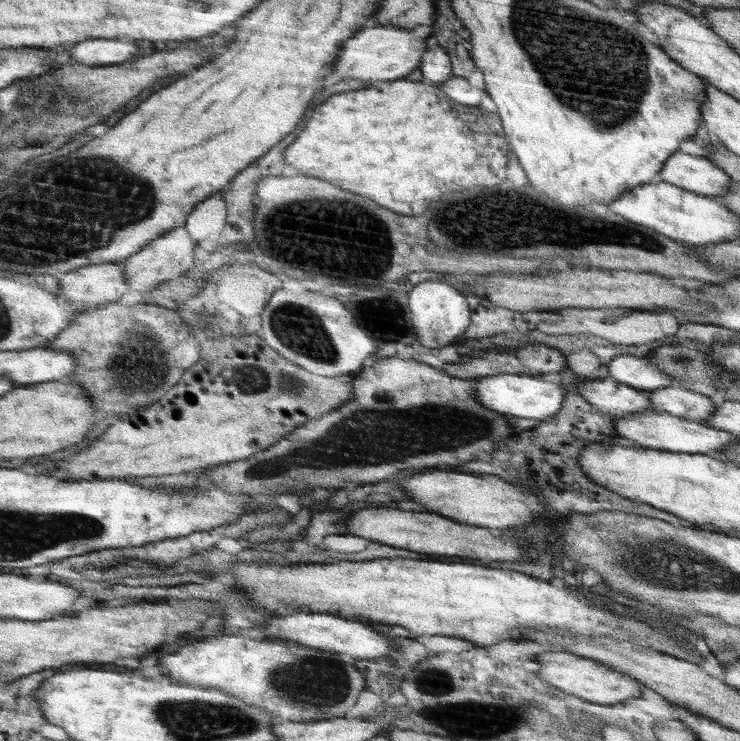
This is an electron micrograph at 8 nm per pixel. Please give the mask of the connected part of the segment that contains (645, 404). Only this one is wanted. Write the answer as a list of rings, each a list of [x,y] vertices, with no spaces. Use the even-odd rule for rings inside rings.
[[[612,377],[584,379],[577,385],[575,392],[607,413],[640,414],[653,409],[648,391],[619,383]]]

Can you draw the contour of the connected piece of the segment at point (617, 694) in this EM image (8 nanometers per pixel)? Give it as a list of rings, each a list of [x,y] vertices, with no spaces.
[[[548,649],[536,657],[540,669],[538,675],[548,681],[550,685],[560,688],[561,691],[574,694],[584,700],[592,700],[598,704],[618,704],[630,698],[638,698],[642,694],[644,687],[639,680],[610,667],[606,667],[601,662],[569,653],[568,651]]]

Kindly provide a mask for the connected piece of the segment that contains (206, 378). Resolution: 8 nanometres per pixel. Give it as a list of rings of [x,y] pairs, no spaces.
[[[258,334],[242,336],[222,335],[214,338],[214,340],[205,340],[202,362],[184,371],[183,378],[175,386],[168,389],[168,393],[162,400],[152,406],[142,407],[138,412],[119,418],[105,432],[104,444],[102,444],[102,438],[100,438],[100,442],[96,442],[92,448],[84,450],[82,454],[69,456],[64,459],[68,460],[68,462],[60,464],[60,468],[56,472],[52,472],[52,475],[60,476],[60,478],[64,476],[64,478],[82,478],[82,480],[106,480],[106,478],[126,478],[126,476],[134,476],[134,474],[140,474],[140,476],[148,476],[148,474],[152,474],[152,476],[154,474],[180,474],[180,472],[190,472],[190,470],[196,470],[196,468],[208,468],[208,466],[218,466],[218,464],[244,460],[257,452],[272,447],[272,444],[286,439],[292,432],[304,424],[312,422],[312,420],[318,420],[322,414],[331,412],[334,408],[339,408],[346,400],[351,400],[352,384],[354,384],[355,376],[356,374],[340,376],[316,375],[314,372],[304,369],[303,366],[297,366],[295,362],[282,357],[280,353],[277,353],[275,349],[262,341]]]

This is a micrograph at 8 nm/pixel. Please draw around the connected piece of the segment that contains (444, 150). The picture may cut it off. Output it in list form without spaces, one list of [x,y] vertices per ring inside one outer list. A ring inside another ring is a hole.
[[[399,78],[391,81],[380,81],[372,83],[368,88],[361,91],[349,91],[338,93],[330,96],[326,102],[322,102],[318,107],[318,112],[314,112],[312,118],[308,118],[308,124],[304,128],[304,134],[300,134],[290,146],[284,150],[284,161],[289,166],[297,168],[302,175],[314,176],[314,178],[324,178],[332,184],[340,184],[340,188],[350,190],[354,194],[362,194],[372,198],[374,202],[380,202],[380,206],[403,214],[424,214],[426,208],[430,206],[430,200],[440,200],[444,194],[452,194],[452,192],[464,192],[470,190],[472,186],[496,186],[500,182],[506,180],[506,164],[510,160],[510,146],[504,138],[504,130],[500,124],[500,118],[492,112],[486,112],[480,105],[468,106],[460,104],[447,96],[442,89],[436,87],[430,80],[422,80],[418,82],[410,81],[406,78]]]

